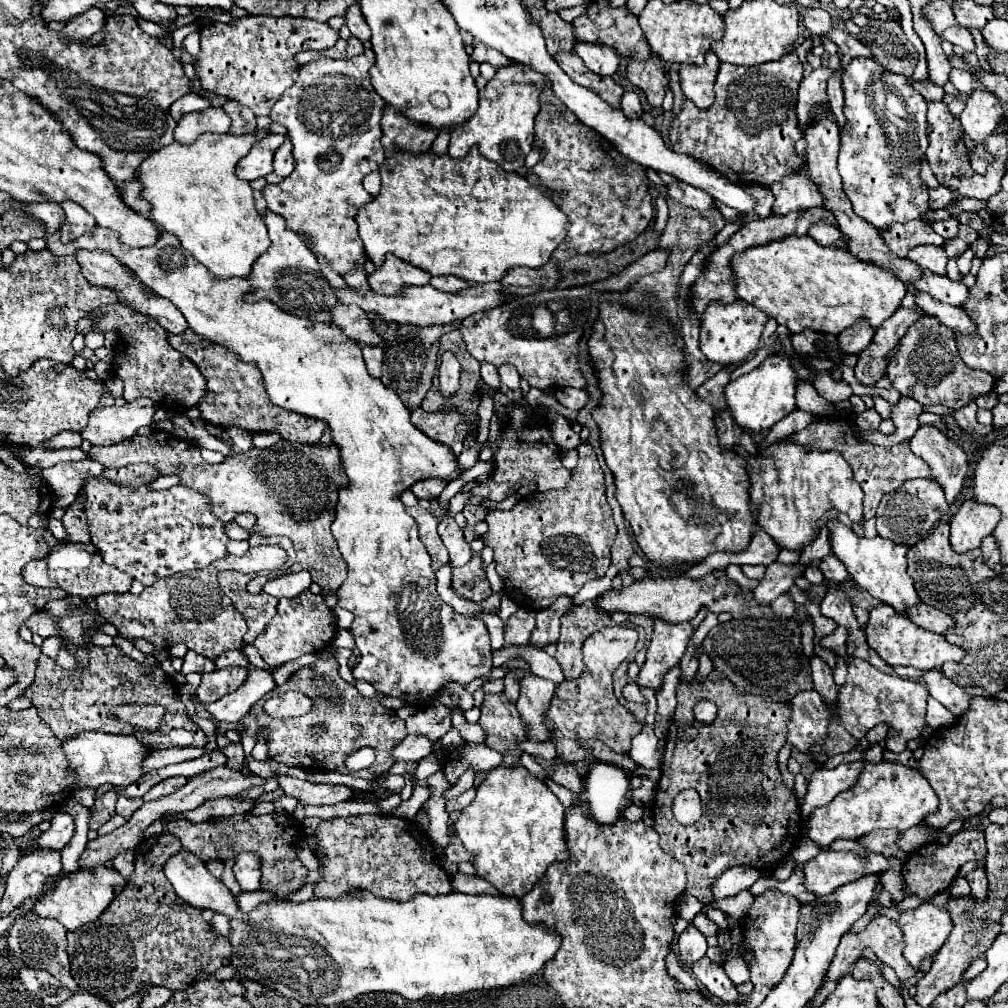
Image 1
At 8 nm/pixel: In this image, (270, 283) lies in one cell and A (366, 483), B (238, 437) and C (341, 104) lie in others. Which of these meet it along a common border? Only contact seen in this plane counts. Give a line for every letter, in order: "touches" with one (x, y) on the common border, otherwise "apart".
A: touches (282, 309)
B: apart
C: touches (286, 224)

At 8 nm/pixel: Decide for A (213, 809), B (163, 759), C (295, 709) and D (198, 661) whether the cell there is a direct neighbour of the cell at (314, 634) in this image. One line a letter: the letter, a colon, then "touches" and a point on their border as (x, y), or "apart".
A: apart
B: apart
C: apart
D: apart

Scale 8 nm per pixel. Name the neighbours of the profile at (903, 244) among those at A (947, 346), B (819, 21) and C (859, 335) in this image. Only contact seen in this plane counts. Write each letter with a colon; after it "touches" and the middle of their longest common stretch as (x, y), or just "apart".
A: apart
B: apart
C: apart

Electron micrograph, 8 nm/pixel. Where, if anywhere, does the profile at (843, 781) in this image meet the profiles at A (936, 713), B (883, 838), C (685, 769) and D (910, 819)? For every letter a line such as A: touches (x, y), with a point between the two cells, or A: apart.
A: apart
B: apart
C: touches (800, 811)
D: touches (838, 794)

